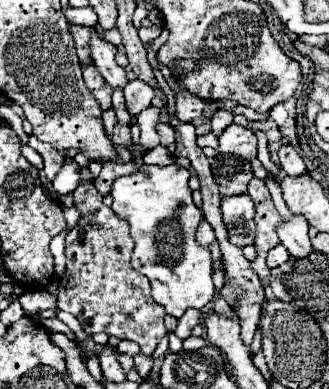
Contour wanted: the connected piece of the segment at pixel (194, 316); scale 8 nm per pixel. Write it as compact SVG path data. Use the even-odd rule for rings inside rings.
M188 308L188 310L184 312L184 316L178 320L178 328L174 330L174 334L176 334L180 340L188 338L190 332L192 332L192 328L200 322L200 318L202 318L202 312L200 312L200 310Z

